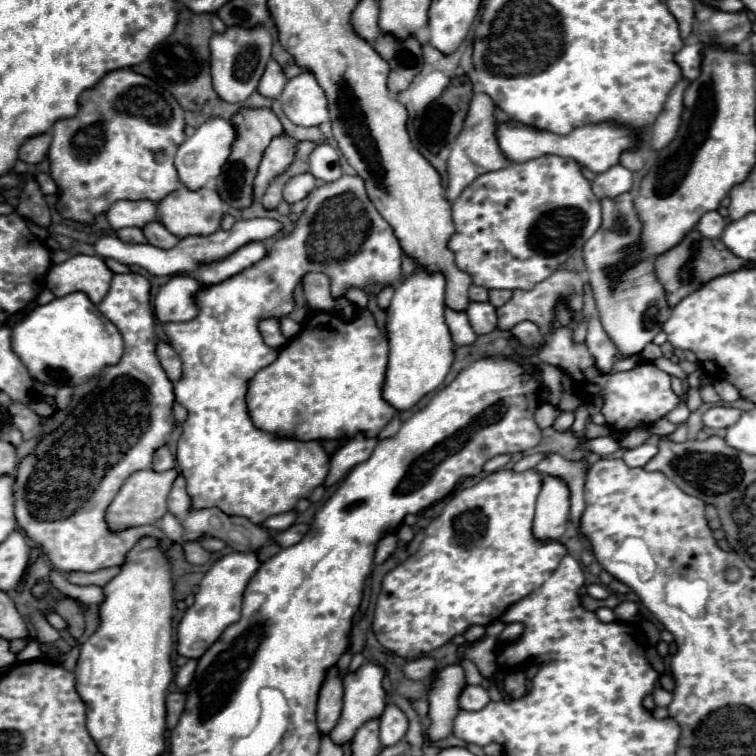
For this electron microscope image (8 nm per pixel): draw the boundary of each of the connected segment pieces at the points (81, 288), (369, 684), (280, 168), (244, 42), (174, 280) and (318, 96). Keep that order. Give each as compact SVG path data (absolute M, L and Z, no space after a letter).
M72 256L62 264L54 264L46 276L46 288L62 298L72 292L84 292L94 304L106 296L110 288L112 272L106 268L100 256Z
M366 662L356 672L348 672L344 676L344 708L342 708L338 724L330 732L330 738L332 738L334 744L340 744L340 746L348 744L354 738L354 734L360 726L364 726L366 722L370 722L374 718L378 718L384 712L386 692L382 688L382 678L384 678L384 670L376 664L372 664L372 662Z
M280 134L268 144L268 148L262 154L262 160L260 160L254 184L252 184L256 200L260 200L266 194L270 182L276 176L284 174L286 168L292 164L296 156L296 146L298 146L298 140L294 140L288 134Z
M258 24L254 28L230 26L222 34L212 36L210 50L212 50L210 72L212 72L214 90L226 102L244 102L256 90L260 76L266 68L266 62L270 60L272 36L264 24Z
M178 274L172 276L168 284L164 284L154 300L154 316L158 322L188 322L198 314L196 294L202 290L202 284L188 276Z
M310 72L288 80L278 100L284 114L298 126L320 126L330 120L324 90Z

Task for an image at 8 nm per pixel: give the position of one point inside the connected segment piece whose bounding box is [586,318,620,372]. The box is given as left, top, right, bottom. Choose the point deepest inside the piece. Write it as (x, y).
(605, 353)

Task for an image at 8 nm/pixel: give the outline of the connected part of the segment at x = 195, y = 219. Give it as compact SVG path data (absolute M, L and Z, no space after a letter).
M180 186L178 190L174 190L174 194L168 194L156 206L158 206L158 220L178 238L210 236L220 228L220 222L224 216L224 202L218 198L218 192L210 188L190 192L186 190L186 186Z

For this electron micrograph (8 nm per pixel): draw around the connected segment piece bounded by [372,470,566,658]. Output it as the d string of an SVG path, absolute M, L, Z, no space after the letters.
M498 470L450 496L442 514L426 526L420 550L390 570L382 580L372 632L386 650L402 658L430 654L456 634L462 634L470 624L488 626L498 620L510 604L546 582L566 556L566 548L560 542L540 542L532 536L534 504L540 484L540 474L536 470Z

